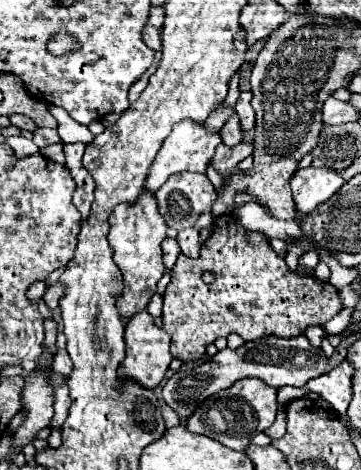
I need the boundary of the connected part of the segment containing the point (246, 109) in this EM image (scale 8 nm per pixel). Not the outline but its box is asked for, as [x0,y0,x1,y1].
[236,92,254,130]

